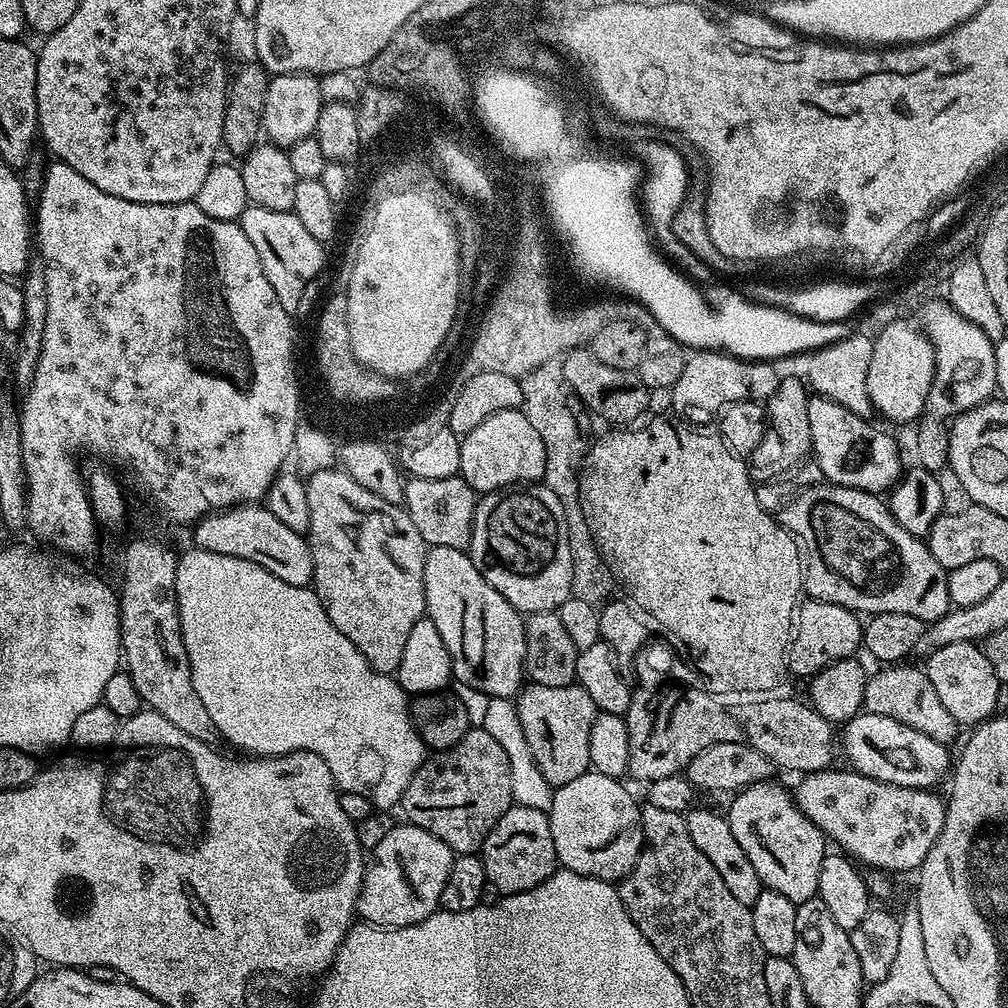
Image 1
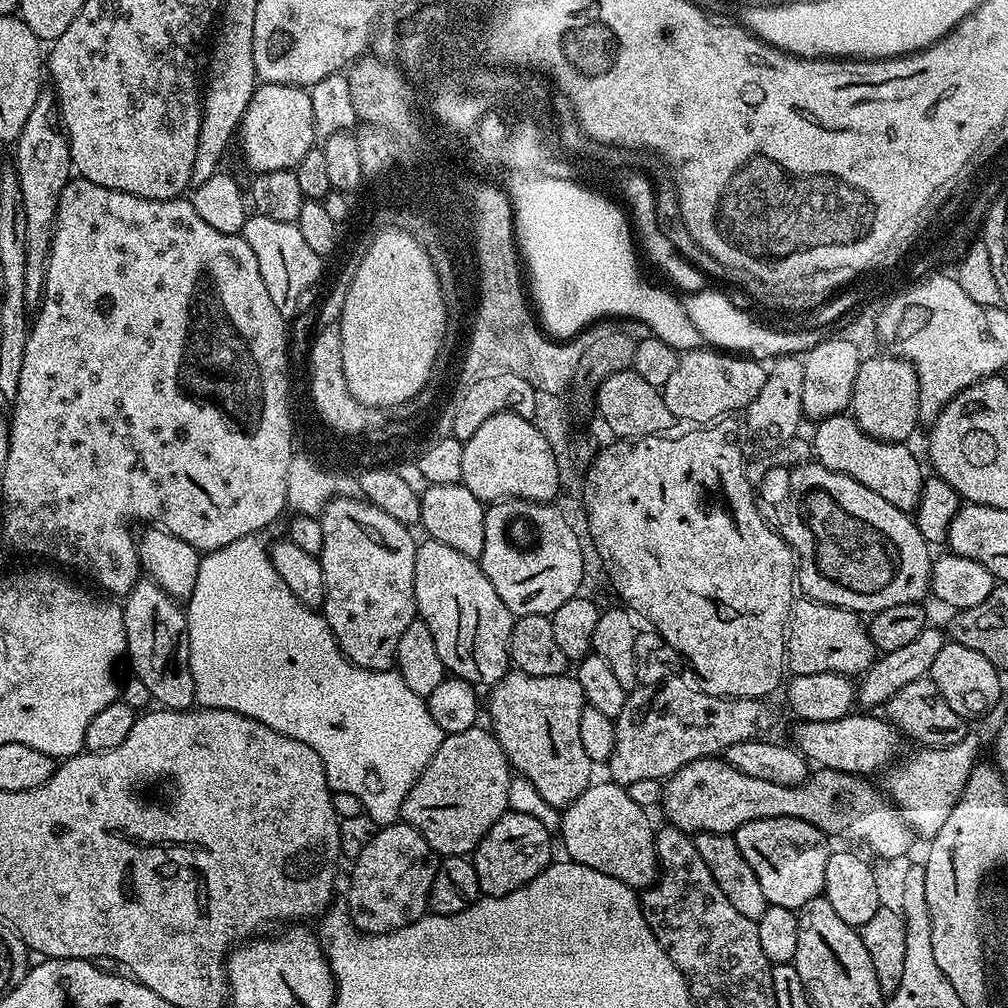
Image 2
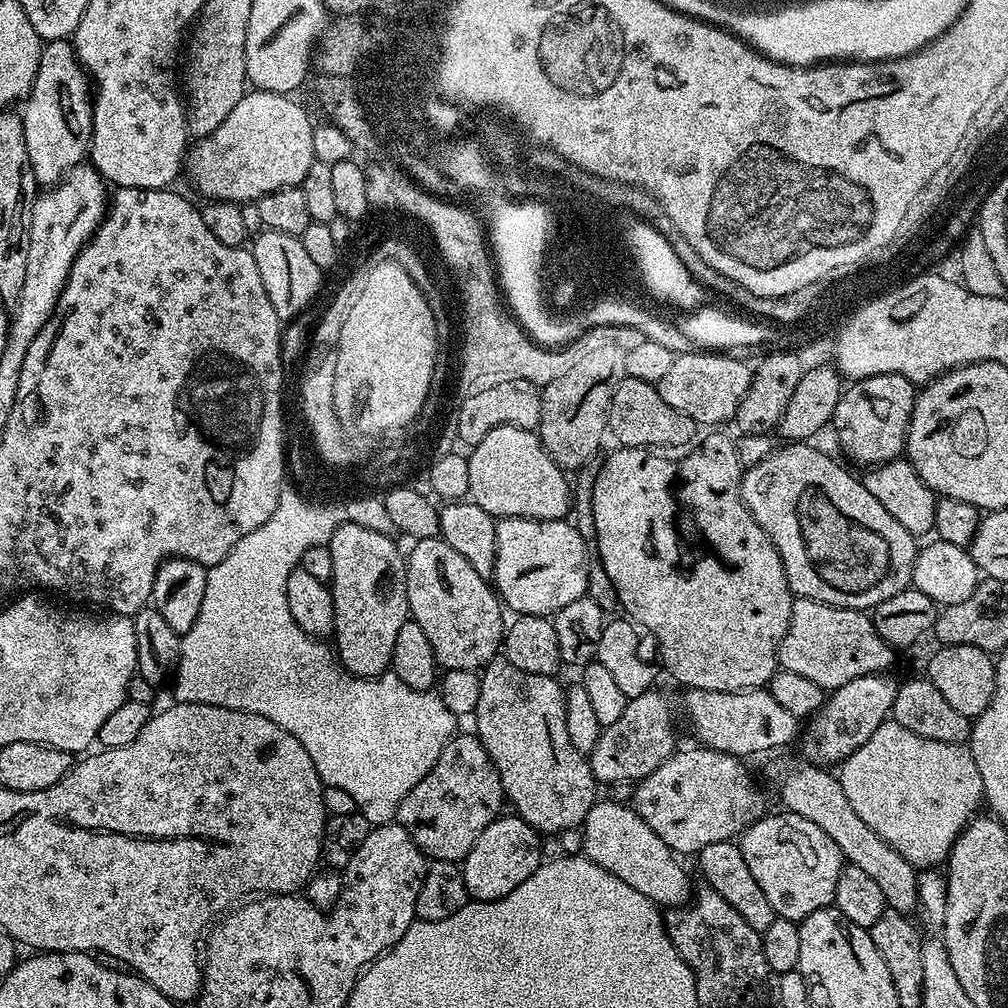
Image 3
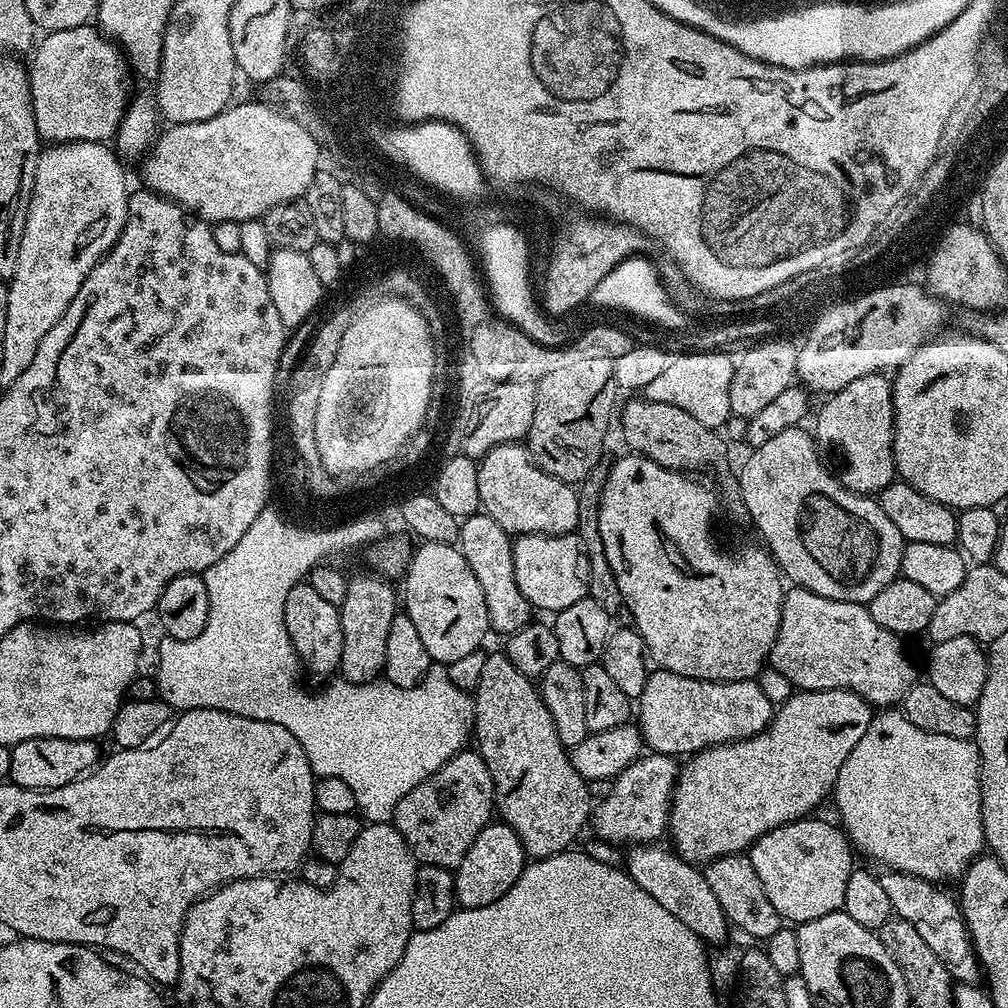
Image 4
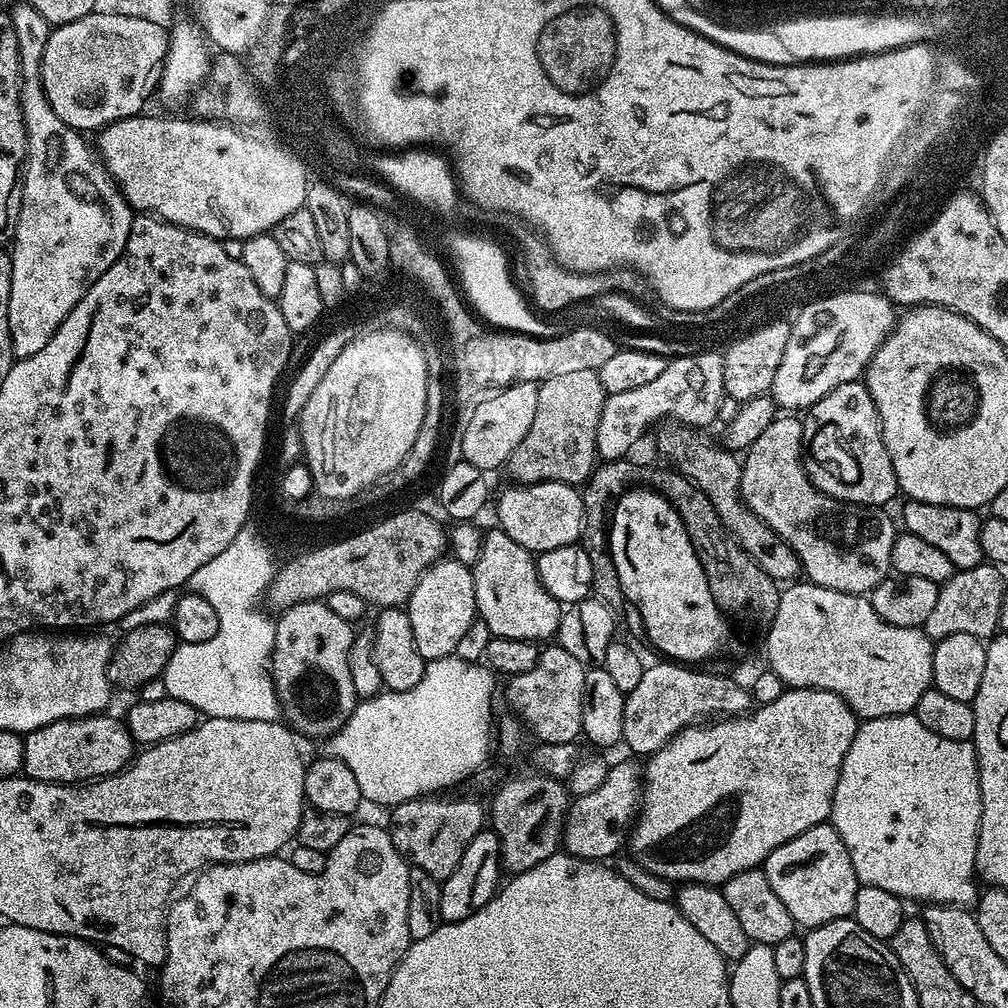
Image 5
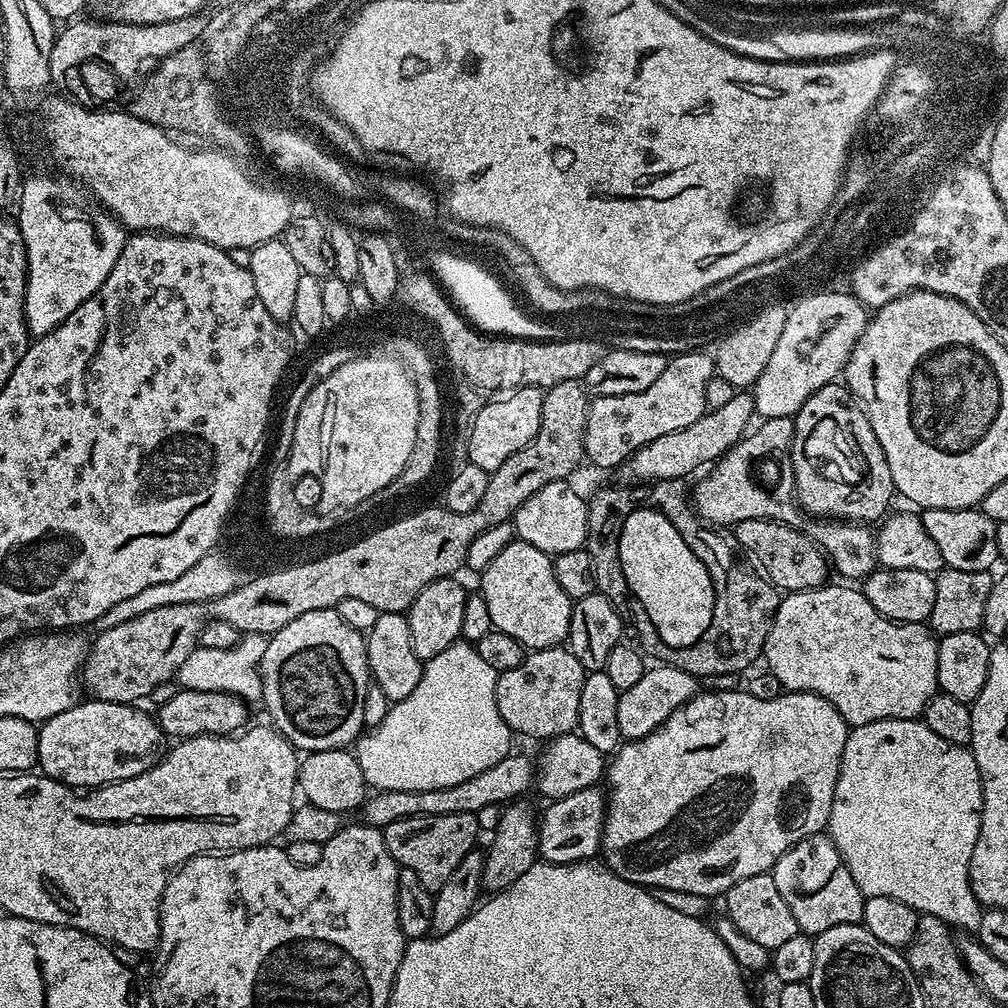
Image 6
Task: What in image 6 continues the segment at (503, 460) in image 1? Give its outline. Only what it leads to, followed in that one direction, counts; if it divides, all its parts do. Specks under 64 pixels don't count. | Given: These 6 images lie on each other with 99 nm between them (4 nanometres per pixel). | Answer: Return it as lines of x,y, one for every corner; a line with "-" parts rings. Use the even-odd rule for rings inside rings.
559,480
550,482
550,486
542,486
542,490
538,490
538,494
526,498
526,502
522,502
522,506
518,506
514,517
515,535
519,539
525,540
530,546
538,546
538,550
548,553
553,558
566,554
570,550
584,548
588,538
587,499
583,495
580,497
570,485
571,483

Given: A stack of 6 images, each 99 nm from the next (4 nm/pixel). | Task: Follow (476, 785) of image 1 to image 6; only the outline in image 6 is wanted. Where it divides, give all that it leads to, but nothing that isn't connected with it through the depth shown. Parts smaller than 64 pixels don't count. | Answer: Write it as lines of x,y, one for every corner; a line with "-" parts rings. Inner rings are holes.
475,812
402,818
383,828
386,850
390,850
401,868
414,870
422,886
434,894
446,883
446,878
454,874
458,862
462,862
462,858
477,847
476,835
480,832
480,824
476,820
479,819

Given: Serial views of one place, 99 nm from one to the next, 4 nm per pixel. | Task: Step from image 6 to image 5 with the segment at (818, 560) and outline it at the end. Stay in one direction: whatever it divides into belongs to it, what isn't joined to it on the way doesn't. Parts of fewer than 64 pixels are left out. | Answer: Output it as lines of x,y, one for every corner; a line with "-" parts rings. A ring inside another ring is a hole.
672,422
665,423
660,430
656,436
657,450
668,462
674,462
677,472
693,480
706,494
706,498
710,498
718,518
722,518
722,526
726,526
726,530
739,542
742,550
746,550
746,554
750,554
753,562
772,580
795,581
801,575
802,569
794,550
790,550
788,543
778,534
774,534
774,530
770,530
770,526
766,526
766,522
755,516
751,508
740,499
741,457
719,443
716,445
710,437
704,436
708,434
703,431
677,426

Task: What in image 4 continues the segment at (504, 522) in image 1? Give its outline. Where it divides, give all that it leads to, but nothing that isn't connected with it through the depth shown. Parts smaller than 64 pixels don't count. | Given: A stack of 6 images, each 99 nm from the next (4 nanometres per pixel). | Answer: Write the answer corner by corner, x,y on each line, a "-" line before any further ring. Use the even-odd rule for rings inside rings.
579,535
517,536
512,541
512,557
518,590
522,590
533,609
555,614
588,596
588,557

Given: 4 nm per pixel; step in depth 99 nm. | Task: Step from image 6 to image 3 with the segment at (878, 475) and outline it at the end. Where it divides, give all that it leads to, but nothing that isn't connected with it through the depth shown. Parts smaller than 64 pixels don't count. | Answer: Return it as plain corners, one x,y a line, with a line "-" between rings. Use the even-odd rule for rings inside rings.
896,372
867,376
865,380
849,383
840,393
840,401
832,415
831,427
836,428
836,440
840,448
856,464
875,466
891,460
901,459
908,439
908,423
912,417
912,407
916,401
917,389
911,380

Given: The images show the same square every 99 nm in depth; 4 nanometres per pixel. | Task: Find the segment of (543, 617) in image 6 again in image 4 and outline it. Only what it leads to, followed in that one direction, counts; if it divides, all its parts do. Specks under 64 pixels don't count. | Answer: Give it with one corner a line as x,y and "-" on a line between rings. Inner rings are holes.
481,510
475,516
463,517
460,526
458,547
466,558
470,570
474,570
474,578
478,578
478,586
482,586
482,594
486,598
488,622
493,633
511,634
519,628
525,628
533,619
534,609
528,599
518,590
518,582
514,578
514,558
512,557
513,537
494,518

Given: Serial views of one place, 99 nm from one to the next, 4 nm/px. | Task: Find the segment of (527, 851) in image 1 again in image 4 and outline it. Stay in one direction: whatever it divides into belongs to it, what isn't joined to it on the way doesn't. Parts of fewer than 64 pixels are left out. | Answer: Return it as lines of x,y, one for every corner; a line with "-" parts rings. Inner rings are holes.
490,822
474,838
474,846
466,850
466,858
454,870
456,878
456,902
460,908
477,908
490,906
490,902
498,902
514,882
522,874
526,863
526,853
518,834
510,830
503,822

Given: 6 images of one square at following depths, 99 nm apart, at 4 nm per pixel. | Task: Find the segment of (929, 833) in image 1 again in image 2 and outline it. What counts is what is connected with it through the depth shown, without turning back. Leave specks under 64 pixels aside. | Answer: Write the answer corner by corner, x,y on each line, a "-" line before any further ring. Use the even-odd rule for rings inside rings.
705,758
695,760
682,770
668,777
662,788
662,805
668,815
667,823
682,832
695,834
697,832
713,832
714,834
735,834
746,822
765,820
766,818
798,818
802,822
810,822
825,837
837,836
840,840
853,840
861,849
869,848
876,856
884,860
896,860
904,856
912,848
914,833
912,825
896,809
896,805
888,799
883,791
880,792
872,785
871,779
863,776
852,776
849,772
839,772
829,768
813,771
808,779
798,784
779,784
765,782
763,778
750,778
750,774
742,774
734,766
730,766
723,758

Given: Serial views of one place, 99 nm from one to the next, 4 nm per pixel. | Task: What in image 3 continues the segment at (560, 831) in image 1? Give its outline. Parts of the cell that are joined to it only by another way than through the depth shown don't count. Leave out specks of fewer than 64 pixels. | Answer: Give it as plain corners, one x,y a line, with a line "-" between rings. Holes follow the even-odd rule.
601,799
590,810
590,814
586,814
582,825
583,855
598,866
610,870
614,878
622,878
626,886
634,886
638,894
646,894
646,898
650,898
658,906
687,904
694,884
688,881
677,853
669,850
666,842
662,842
662,838
658,838
658,834
654,834
654,830
650,830
646,822
642,822
635,808
624,804

